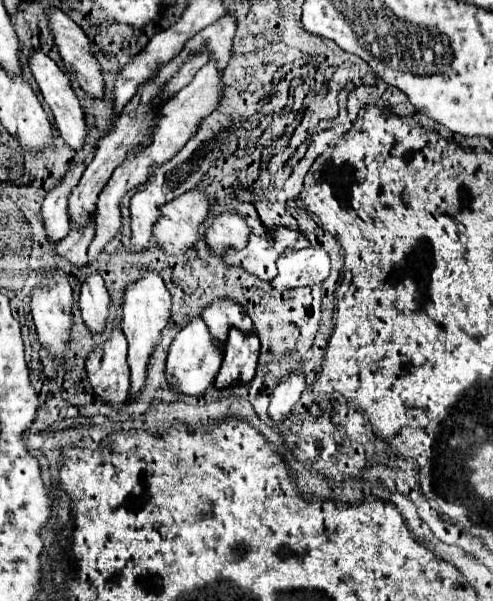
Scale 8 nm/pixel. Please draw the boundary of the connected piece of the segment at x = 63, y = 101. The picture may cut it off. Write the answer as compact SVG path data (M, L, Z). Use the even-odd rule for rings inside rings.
M34 52L34 56L30 58L30 70L42 90L42 96L44 100L48 102L50 110L54 112L54 120L56 120L56 128L62 136L62 140L72 148L72 150L82 150L84 142L86 142L86 136L88 136L88 128L86 128L86 120L84 120L84 110L72 90L72 84L70 84L70 78L66 76L66 72L62 72L54 60L50 60L46 54L42 52Z

